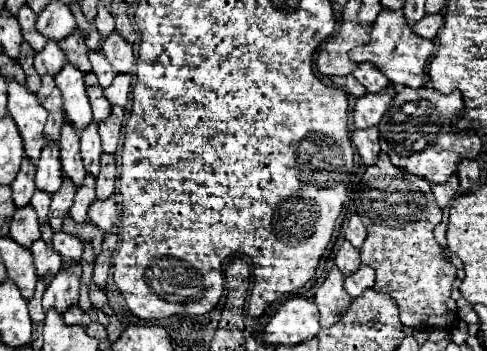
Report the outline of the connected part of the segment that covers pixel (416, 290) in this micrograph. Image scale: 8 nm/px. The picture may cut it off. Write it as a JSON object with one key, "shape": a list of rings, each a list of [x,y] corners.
{"shape":[[[380,152],[378,162],[366,168],[360,188],[354,192],[354,206],[368,230],[360,252],[362,264],[376,270],[374,288],[390,294],[398,302],[404,326],[416,330],[444,328],[450,332],[458,320],[456,308],[448,308],[456,268],[444,260],[444,252],[434,240],[434,226],[442,220],[442,210],[434,200],[432,184],[402,172]]]}

